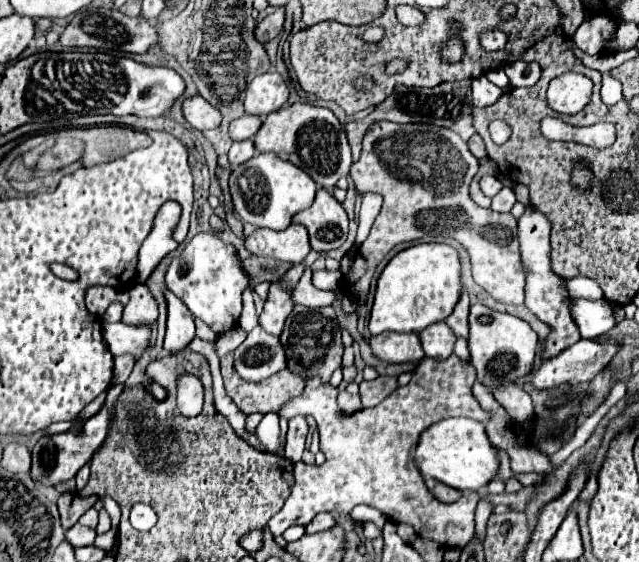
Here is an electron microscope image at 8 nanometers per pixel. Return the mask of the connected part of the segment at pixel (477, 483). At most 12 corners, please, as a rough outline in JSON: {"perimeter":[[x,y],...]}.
{"perimeter":[[443,419],[419,437],[415,463],[461,491],[499,467],[485,425]]}

